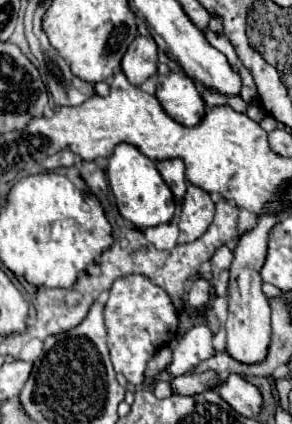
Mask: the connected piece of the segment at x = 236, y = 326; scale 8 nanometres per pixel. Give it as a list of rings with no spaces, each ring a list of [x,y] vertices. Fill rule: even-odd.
[[[259,216],[259,224],[241,236],[235,258],[231,264],[231,280],[229,280],[229,316],[225,322],[227,330],[227,350],[229,354],[245,364],[261,362],[267,356],[267,346],[271,338],[271,326],[269,326],[269,302],[261,290],[261,266],[265,262],[267,254],[267,234],[275,226],[275,216]]]

